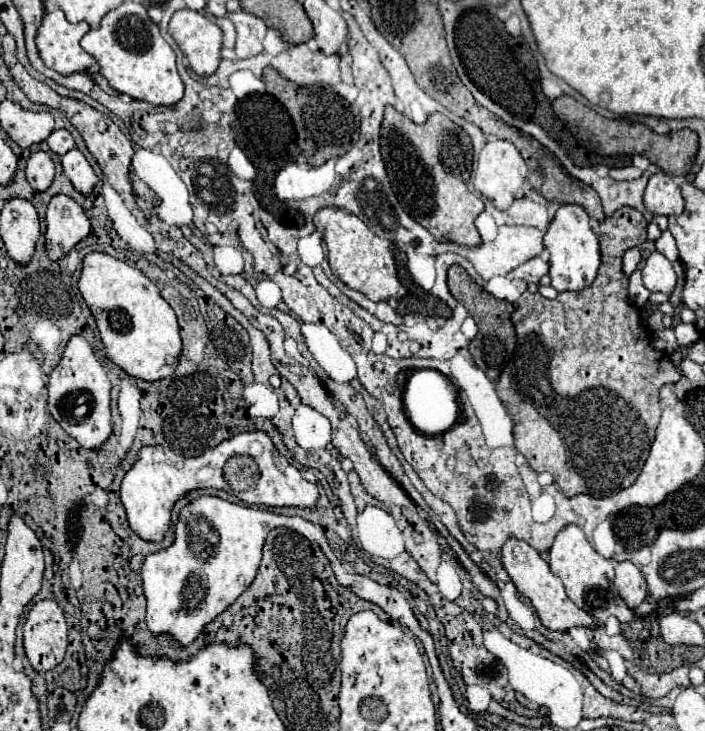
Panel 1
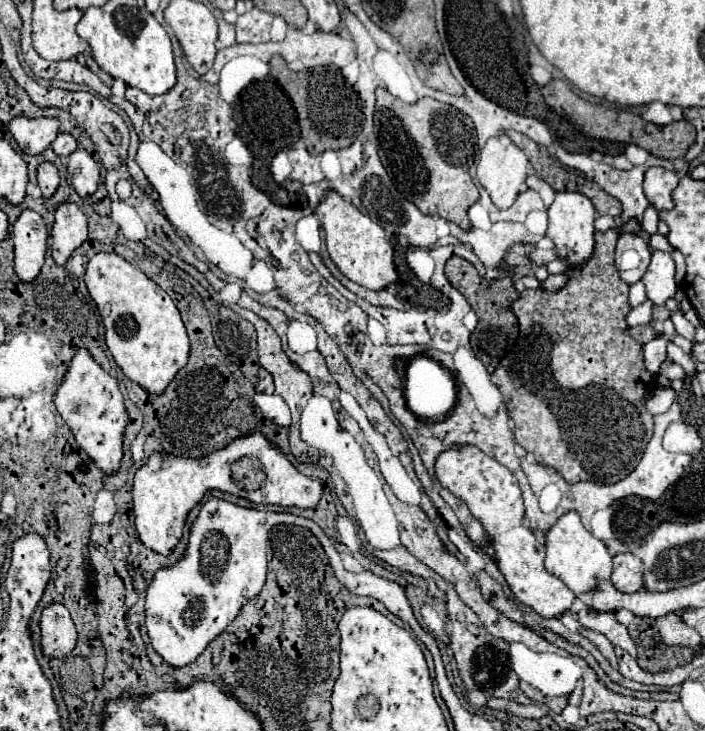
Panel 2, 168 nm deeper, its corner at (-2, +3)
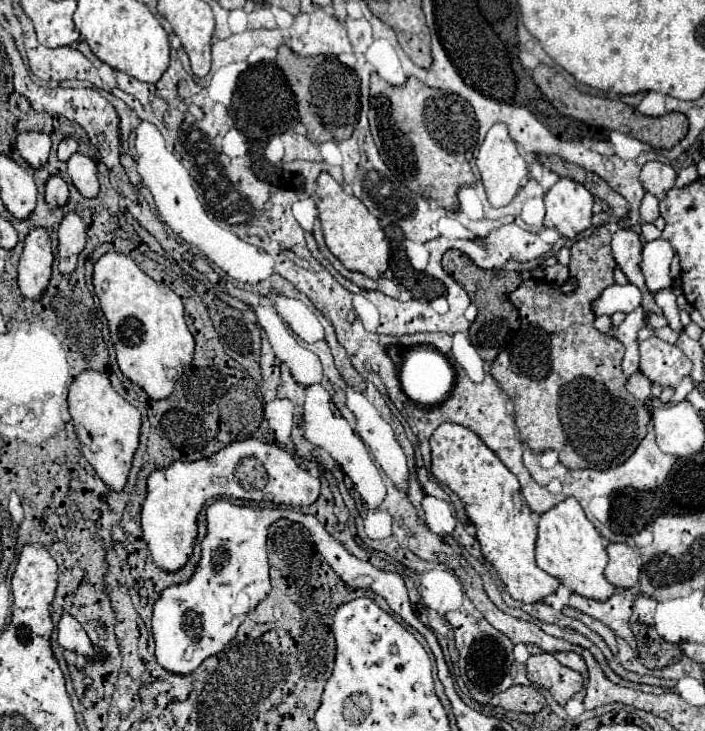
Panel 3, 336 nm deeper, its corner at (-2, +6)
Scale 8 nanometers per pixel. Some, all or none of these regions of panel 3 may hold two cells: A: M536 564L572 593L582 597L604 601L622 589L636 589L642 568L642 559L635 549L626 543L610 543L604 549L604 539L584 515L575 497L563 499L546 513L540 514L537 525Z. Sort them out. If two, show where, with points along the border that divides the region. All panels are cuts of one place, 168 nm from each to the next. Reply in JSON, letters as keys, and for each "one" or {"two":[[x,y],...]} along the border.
{"A":{"two":[[606,549],[605,553],[608,559],[603,575],[617,589]]}}

